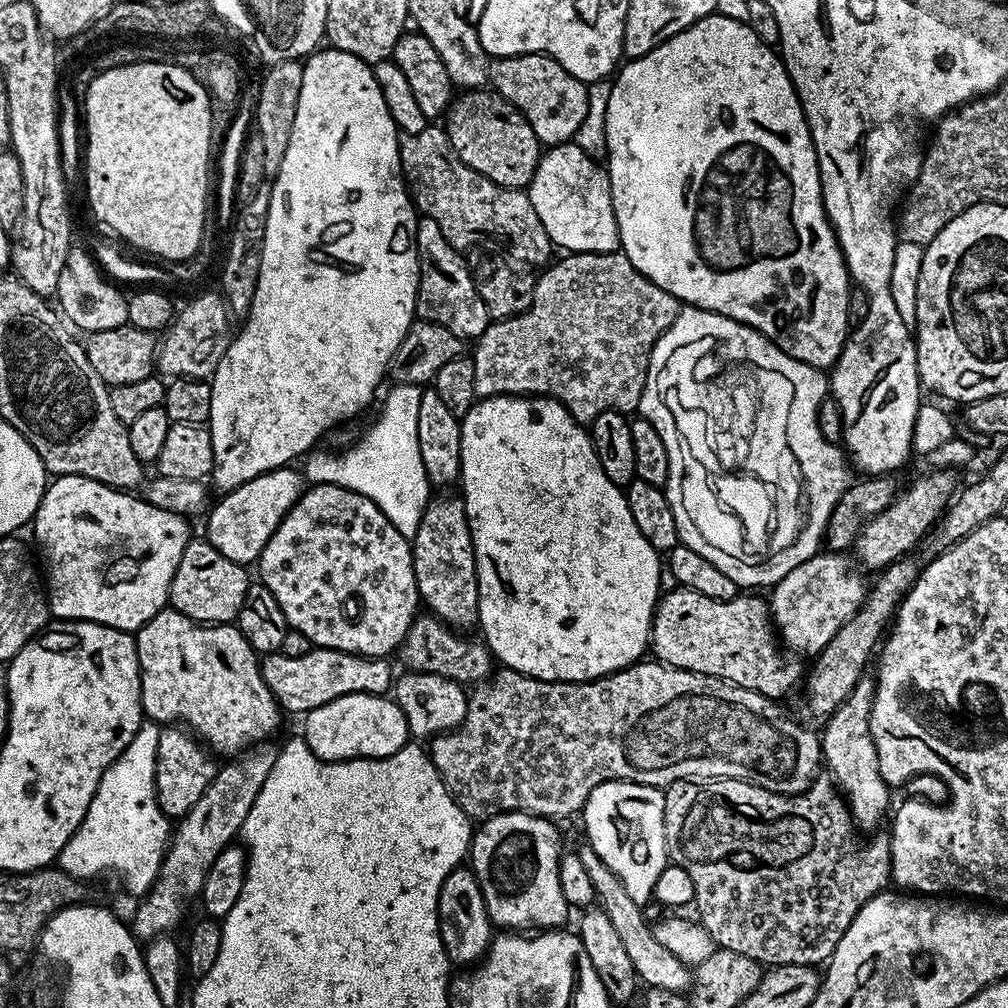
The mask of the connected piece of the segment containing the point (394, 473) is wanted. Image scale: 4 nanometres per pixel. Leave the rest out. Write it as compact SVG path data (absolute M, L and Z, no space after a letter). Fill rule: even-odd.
M397 383L391 387L380 408L380 417L353 448L346 449L341 456L313 451L303 461L302 475L309 485L342 486L370 498L403 536L411 538L430 499L422 454L418 454L418 405L422 402L422 388L418 384Z

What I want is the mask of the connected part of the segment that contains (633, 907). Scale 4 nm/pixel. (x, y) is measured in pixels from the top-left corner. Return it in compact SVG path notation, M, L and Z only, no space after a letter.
M587 846L581 848L578 855L582 866L586 866L586 874L590 874L590 882L594 882L599 907L603 908L608 915L610 923L614 925L614 931L618 933L620 941L624 943L630 962L634 962L637 977L643 983L645 980L648 988L687 993L694 975L693 969L678 958L674 958L674 954L670 954L670 950L666 950L666 946L662 946L662 942L658 942L658 938L654 938L653 925L644 921L645 909L636 904L634 898L630 898L630 894L626 894L626 886L622 886L622 882L614 874L614 870L610 870L610 866L606 866L606 862L602 862L602 858L598 858L598 854L594 854L592 848Z

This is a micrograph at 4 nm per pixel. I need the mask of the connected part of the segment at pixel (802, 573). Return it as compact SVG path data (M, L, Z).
M829 551L814 555L790 570L790 574L771 589L772 623L789 653L805 652L808 658L819 656L826 642L830 642L830 638L834 638L834 634L838 634L843 624L864 604L866 584L864 588L863 578L852 569L853 561L848 558Z

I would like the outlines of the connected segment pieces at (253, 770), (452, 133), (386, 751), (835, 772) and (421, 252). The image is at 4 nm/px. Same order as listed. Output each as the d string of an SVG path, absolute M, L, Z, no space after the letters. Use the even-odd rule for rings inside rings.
M253 746L241 751L238 758L229 759L225 763L228 765L225 768L223 765L210 782L210 786L206 786L206 794L202 794L202 798L198 798L198 802L179 821L180 829L171 837L170 847L167 849L164 863L160 865L160 874L156 877L156 883L146 893L146 898L139 901L141 904L136 912L134 932L141 941L151 942L156 937L173 931L172 927L184 916L184 900L192 900L195 896L197 899L203 893L204 880L207 879L208 871L218 858L218 854L222 854L222 850L241 835L246 814L250 814L250 806L254 806L254 798L258 798L258 790L262 790L270 770L276 765L277 749L268 747L272 746Z
M495 90L461 91L449 104L442 127L448 133L450 146L454 146L454 154L458 154L458 158L462 158L462 162L466 162L470 170L490 178L490 182L503 188L527 189L540 161L542 145L534 134L534 130L530 130L530 122L526 122L524 115L499 92Z
M346 694L342 698L334 698L334 702L326 702L326 706L318 706L314 710L303 713L304 732L302 738L308 743L308 749L320 760L343 762L345 760L381 760L393 756L409 743L410 733L406 714L396 705L395 699L381 694Z
M861 678L854 690L842 702L842 706L827 717L828 724L822 731L822 760L829 768L831 779L838 785L852 819L864 828L884 816L888 808L890 785L884 780L878 766L878 754L874 738L870 734L870 710L876 699L876 686L871 679Z
M420 216L416 221L416 252L420 256L420 285L416 291L416 316L421 320L429 320L438 326L446 326L450 334L459 336L465 342L472 342L479 338L488 329L490 317L486 310L486 302L476 289L474 272L468 269L464 261L465 253L461 249L450 246L446 242L446 234L438 227L438 222L429 216Z

